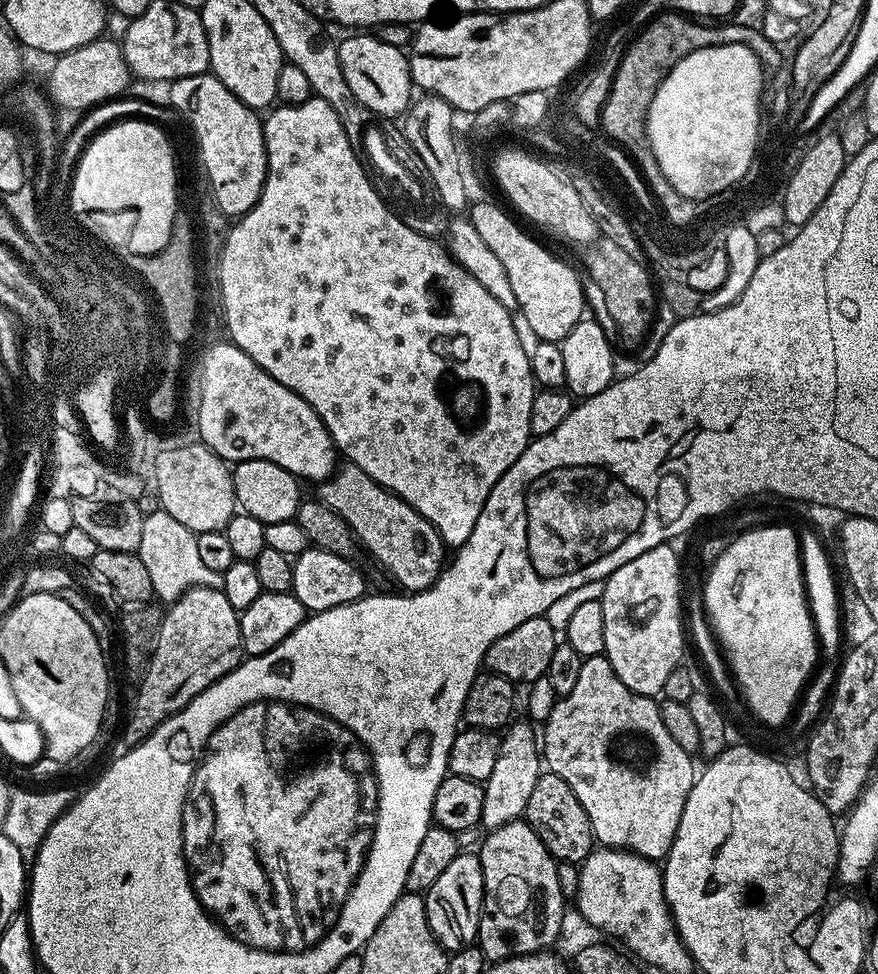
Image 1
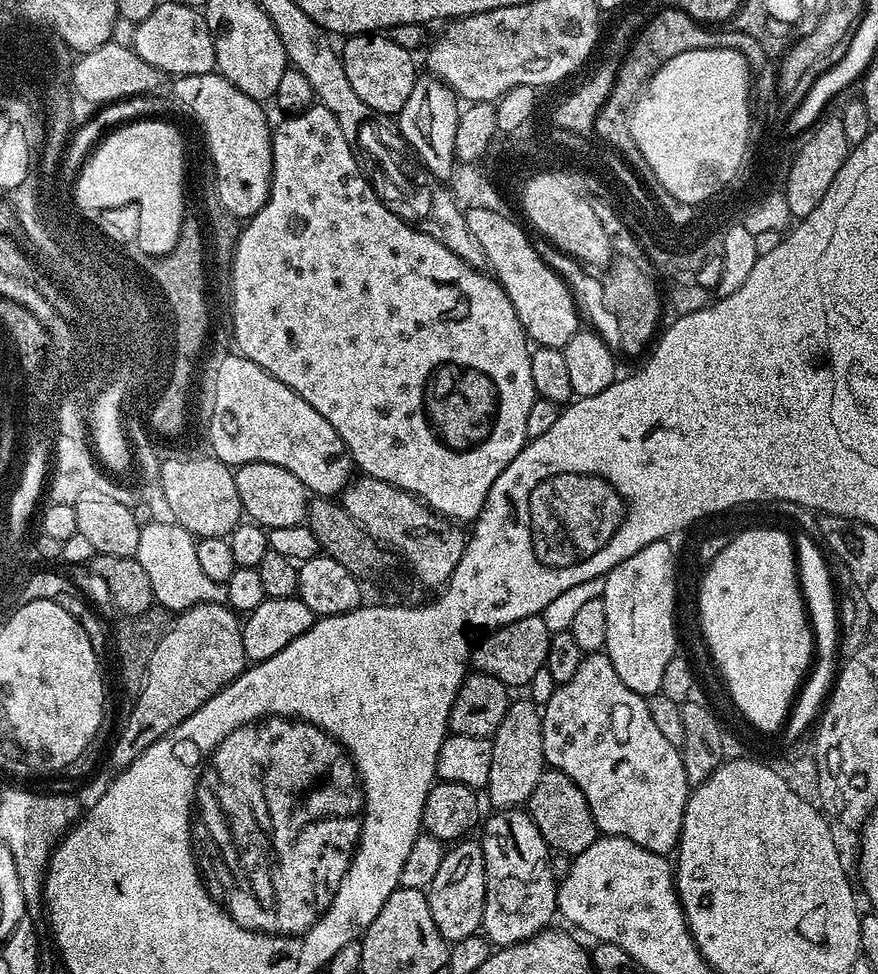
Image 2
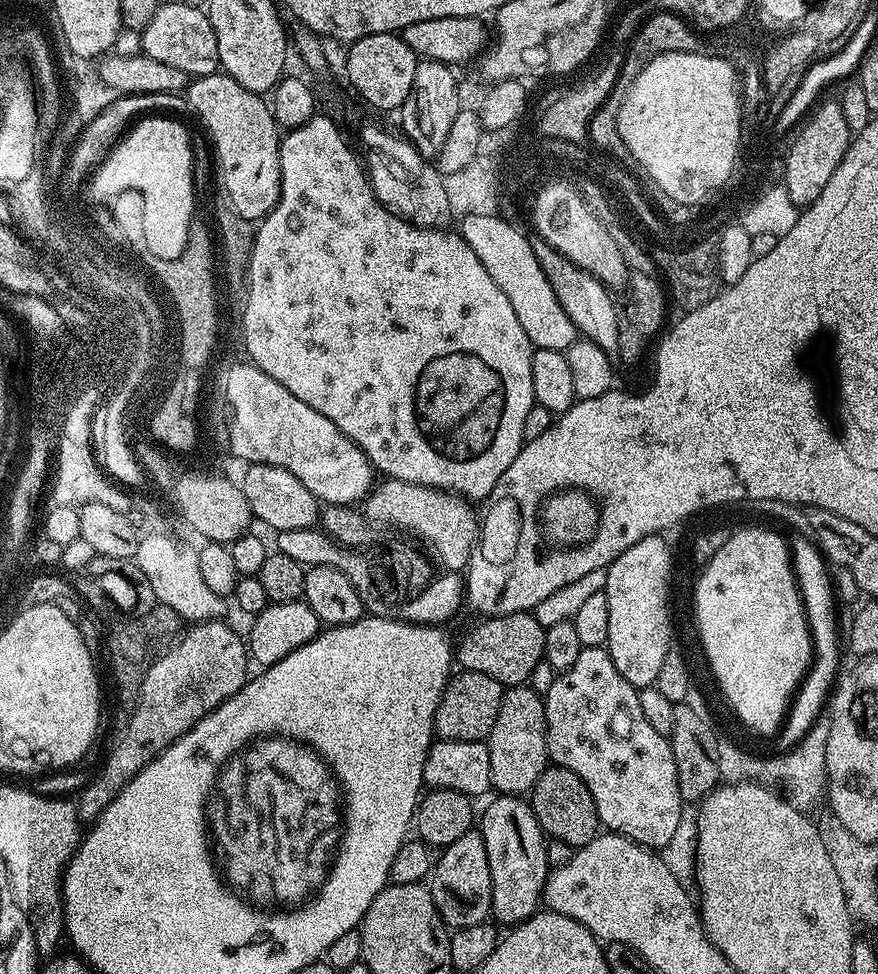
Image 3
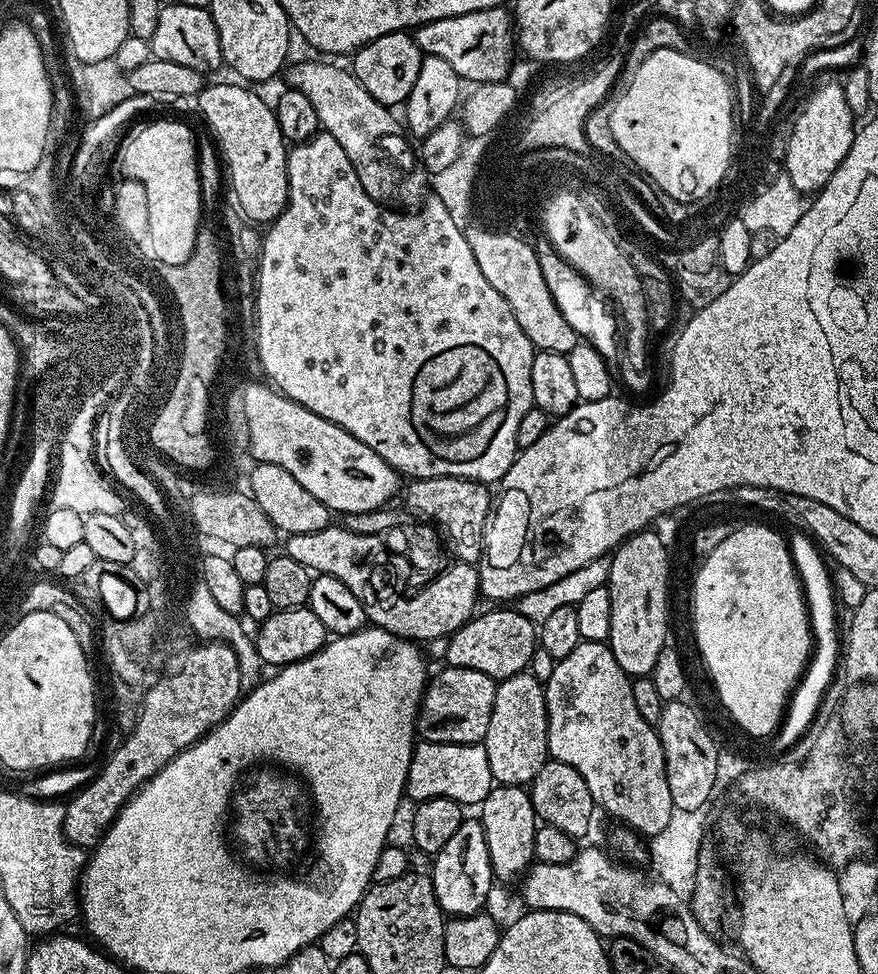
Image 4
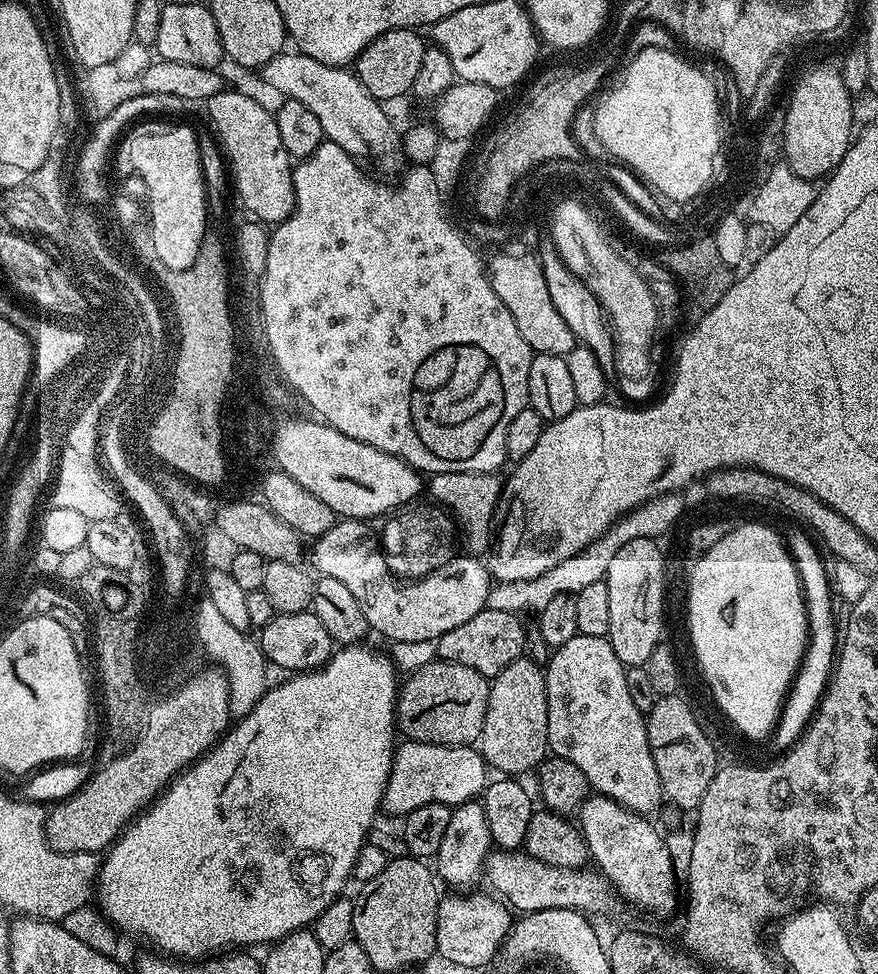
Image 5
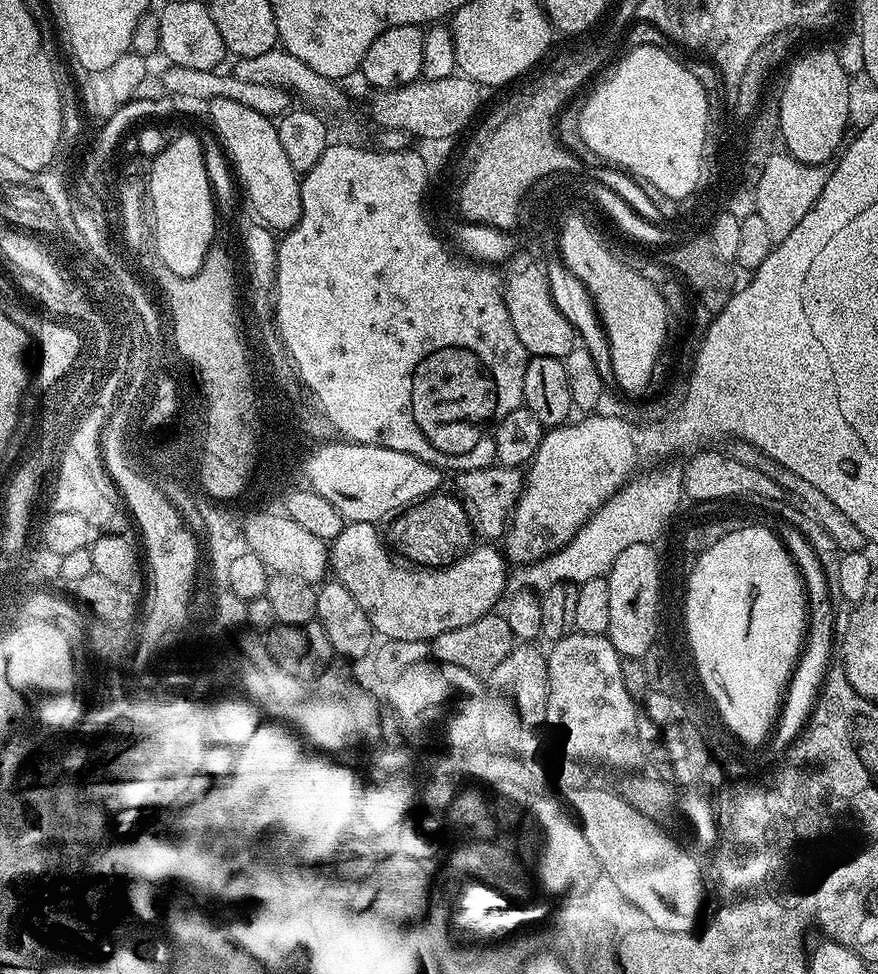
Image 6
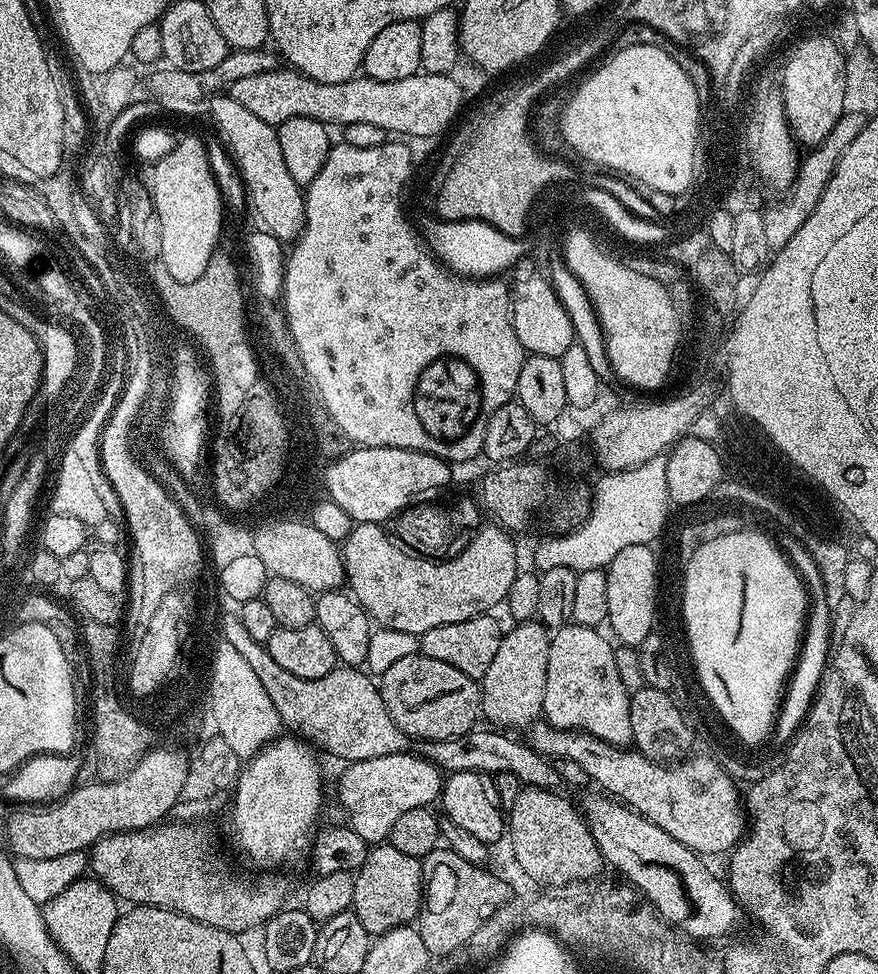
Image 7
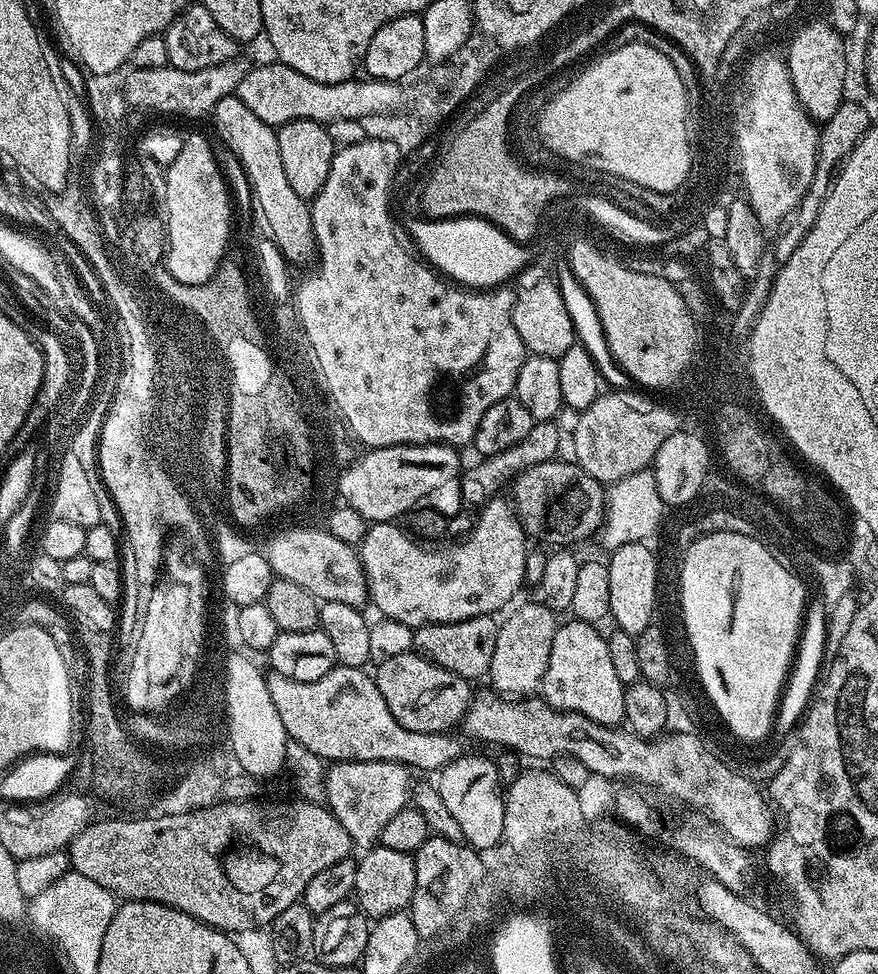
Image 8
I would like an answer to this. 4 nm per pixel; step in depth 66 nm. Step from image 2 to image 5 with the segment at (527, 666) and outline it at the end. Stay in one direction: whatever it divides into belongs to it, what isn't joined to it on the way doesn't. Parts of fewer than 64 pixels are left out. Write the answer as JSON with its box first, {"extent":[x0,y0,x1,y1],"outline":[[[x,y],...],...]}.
{"extent":[434,607,526,677],"outline":[[[488,607],[470,622],[462,622],[462,626],[454,626],[454,630],[446,630],[434,641],[435,655],[441,660],[457,664],[458,666],[470,666],[470,670],[478,670],[478,674],[486,677],[497,676],[510,662],[521,659],[525,655],[524,642],[526,624],[521,617],[514,612],[506,610],[490,610]]]}

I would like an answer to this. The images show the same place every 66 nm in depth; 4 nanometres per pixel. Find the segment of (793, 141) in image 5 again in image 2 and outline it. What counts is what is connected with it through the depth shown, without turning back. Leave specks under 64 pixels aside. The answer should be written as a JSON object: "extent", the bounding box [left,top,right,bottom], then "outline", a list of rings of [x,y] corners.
{"extent":[784,114,850,218],"outline":[[[832,114],[829,120],[822,121],[818,126],[816,124],[806,137],[808,141],[795,149],[795,156],[789,167],[789,176],[785,182],[784,206],[787,215],[792,218],[799,218],[814,211],[814,206],[822,202],[826,190],[830,190],[830,182],[838,178],[838,170],[842,170],[850,154],[850,145],[846,133],[842,131],[839,115]]]}

